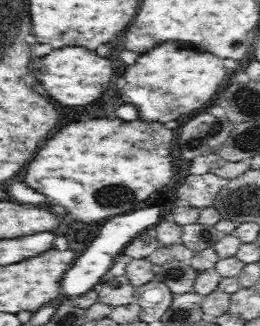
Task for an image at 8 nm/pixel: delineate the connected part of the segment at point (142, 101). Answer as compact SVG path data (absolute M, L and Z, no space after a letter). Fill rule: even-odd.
M173 41L143 53L131 67L127 67L127 85L119 93L125 103L133 103L137 107L139 119L161 123L177 119L177 130L181 134L185 119L192 119L189 117L191 111L197 109L206 112L207 108L211 107L211 104L207 106L207 103L221 89L225 77L227 69L223 67L223 61L219 57L197 45L179 45ZM185 113L189 113L189 116Z

